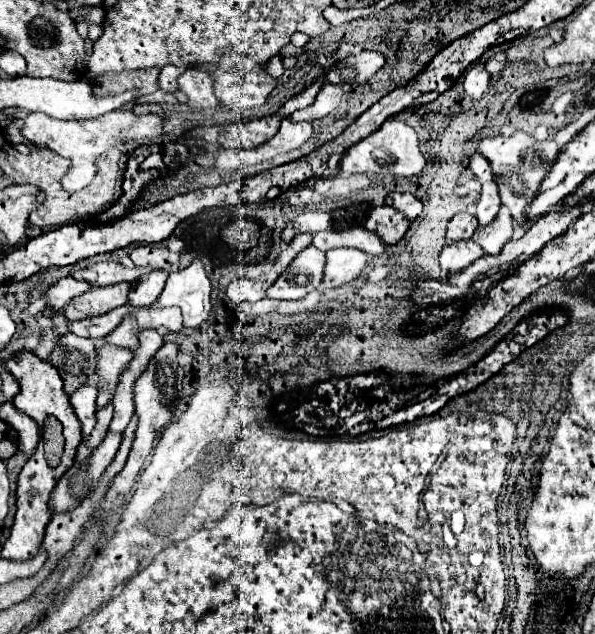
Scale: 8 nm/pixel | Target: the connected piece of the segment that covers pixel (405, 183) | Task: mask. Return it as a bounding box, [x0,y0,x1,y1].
[389,175,421,193]

